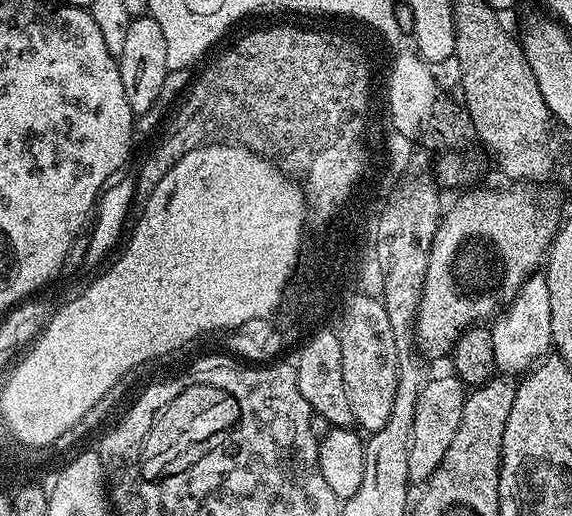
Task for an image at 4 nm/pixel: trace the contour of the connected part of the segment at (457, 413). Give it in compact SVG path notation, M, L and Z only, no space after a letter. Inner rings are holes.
M456 375L437 376L426 379L423 390L419 390L419 398L415 406L415 422L411 428L411 442L409 443L409 454L407 456L407 470L410 481L428 481L429 477L435 474L435 470L441 467L443 454L447 454L447 446L451 446L455 438L455 430L459 430L459 422L463 418L463 406L467 395L467 386L457 379Z

